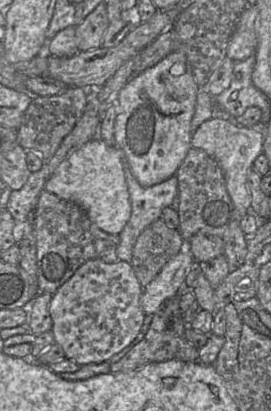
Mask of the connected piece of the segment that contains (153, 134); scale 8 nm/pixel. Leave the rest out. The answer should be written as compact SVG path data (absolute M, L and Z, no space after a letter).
M182 51L169 53L155 66L130 79L120 91L114 140L141 186L160 184L176 174L191 147L191 121L199 91Z

